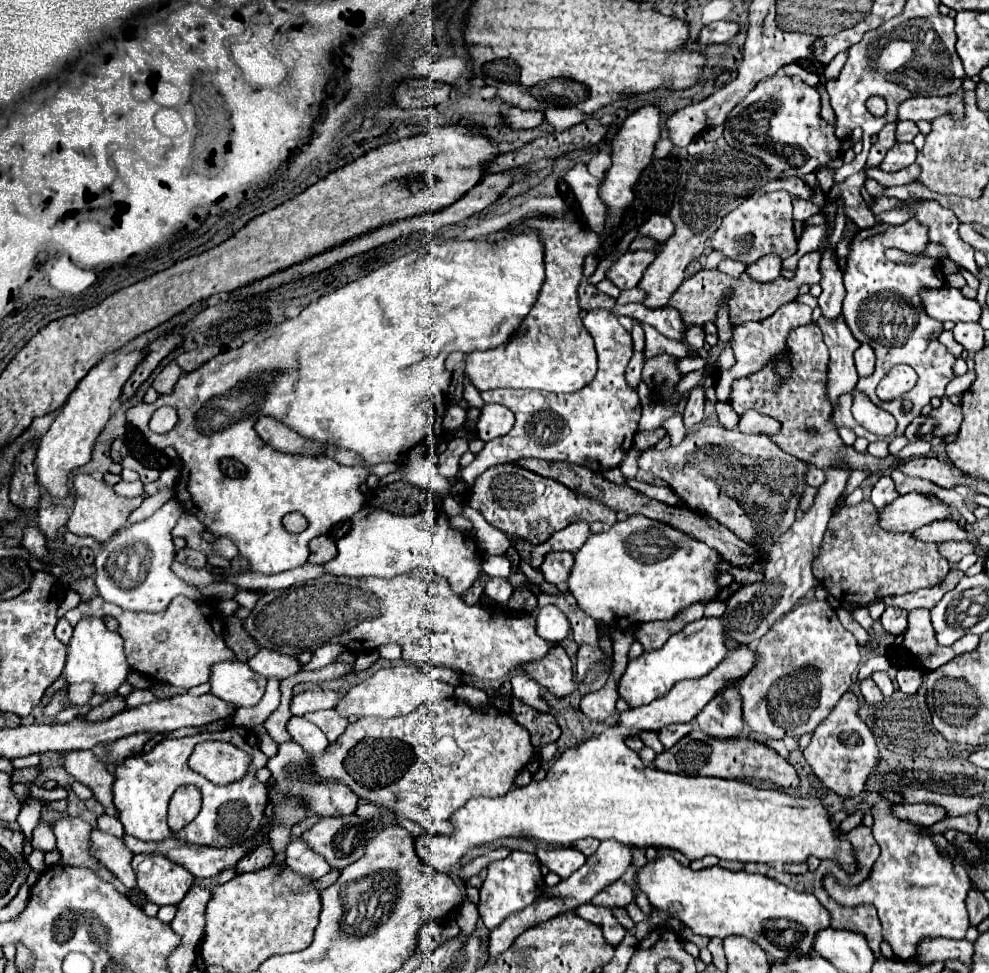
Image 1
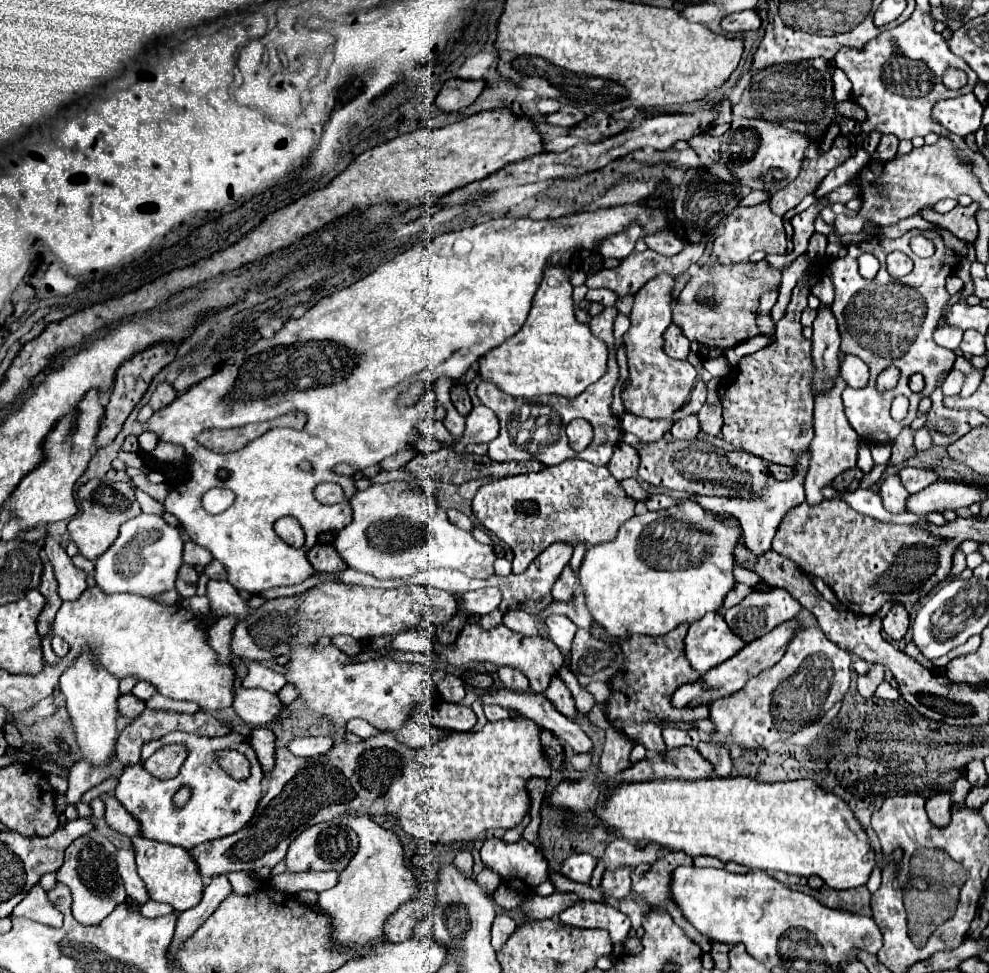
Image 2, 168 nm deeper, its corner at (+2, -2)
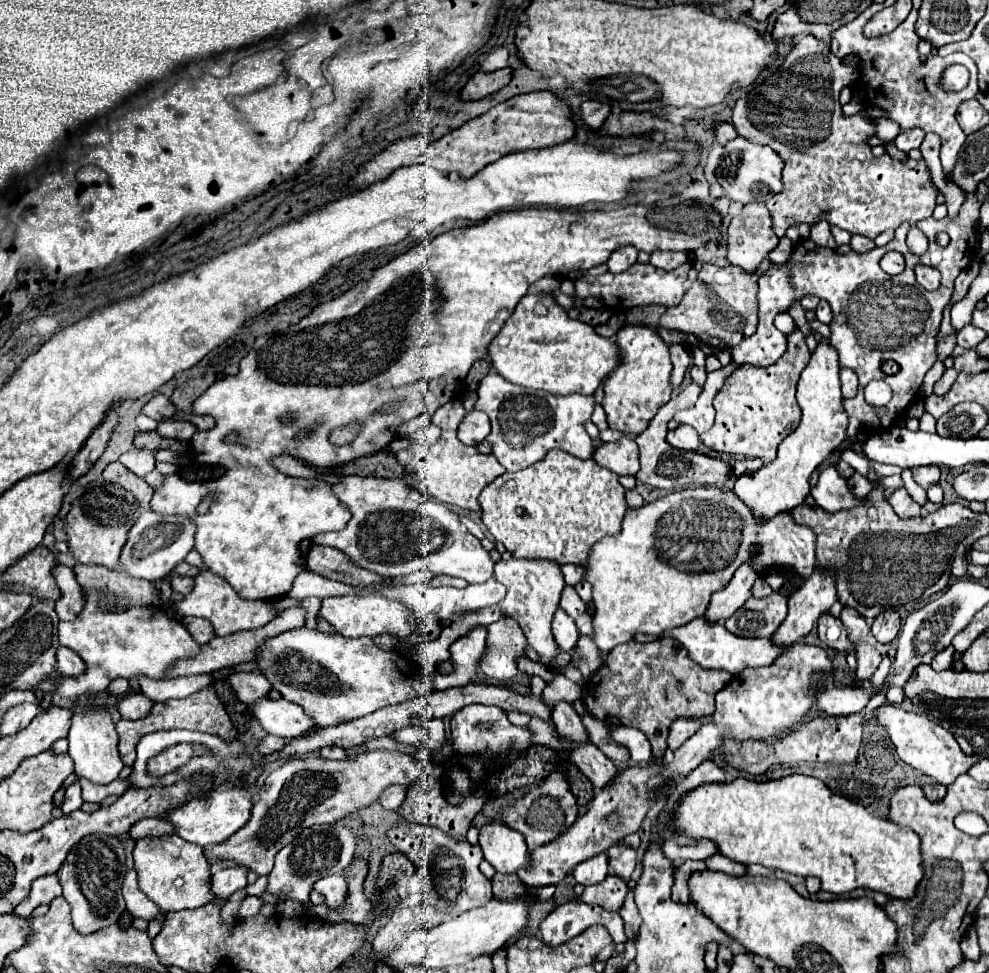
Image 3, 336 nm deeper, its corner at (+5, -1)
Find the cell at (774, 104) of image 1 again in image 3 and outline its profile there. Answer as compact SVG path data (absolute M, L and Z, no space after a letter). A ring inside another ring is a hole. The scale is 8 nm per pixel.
M736 137L724 147L724 151L724 159L716 169L716 179L730 201L738 201L742 205L754 201L764 203L782 189L782 159L770 147L750 143L744 137Z

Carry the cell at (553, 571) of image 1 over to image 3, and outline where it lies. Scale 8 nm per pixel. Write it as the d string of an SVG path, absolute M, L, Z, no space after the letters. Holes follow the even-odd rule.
M564 587L560 607L576 621L576 627L578 627L580 635L592 637L594 631L592 631L592 617L588 613L588 605L578 597L574 587Z

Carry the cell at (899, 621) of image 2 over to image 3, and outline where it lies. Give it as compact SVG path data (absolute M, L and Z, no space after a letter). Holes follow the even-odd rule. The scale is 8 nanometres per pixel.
M884 611L872 621L872 635L880 643L890 643L900 631L900 615L898 611Z

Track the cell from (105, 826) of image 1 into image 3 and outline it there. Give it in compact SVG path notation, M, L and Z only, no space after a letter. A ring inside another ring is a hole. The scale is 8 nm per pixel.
M178 835L138 839L134 849L134 867L138 873L140 891L166 913L196 909L206 903L224 905L224 901L218 899L210 889L210 863L206 861L202 847L188 843Z

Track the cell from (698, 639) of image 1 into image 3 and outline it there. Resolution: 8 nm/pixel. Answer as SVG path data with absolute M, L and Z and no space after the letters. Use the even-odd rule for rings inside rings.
M698 617L694 621L690 621L684 627L676 627L672 631L668 631L670 637L680 639L680 643L688 649L690 657L702 665L704 669L724 669L732 675L742 673L742 669L746 667L764 667L764 665L772 665L784 651L786 647L778 647L772 643L772 639L744 639L744 637L734 637L728 629L724 629L722 623L716 625L708 625L704 617Z

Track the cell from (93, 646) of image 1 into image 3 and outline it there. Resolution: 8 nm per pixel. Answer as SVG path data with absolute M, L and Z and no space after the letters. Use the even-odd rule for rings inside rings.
M86 707L72 717L72 727L68 733L68 741L70 741L68 753L76 765L74 773L80 777L86 777L90 783L96 783L96 785L112 783L124 767L124 763L120 761L120 755L118 755L118 733L114 727L116 725L114 717L118 717L116 711L86 709Z

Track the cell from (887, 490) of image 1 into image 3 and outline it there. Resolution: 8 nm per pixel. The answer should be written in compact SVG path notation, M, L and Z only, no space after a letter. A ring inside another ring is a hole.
M896 489L890 497L888 497L888 503L892 505L894 513L902 519L910 519L910 517L920 517L922 515L922 509L920 505L908 495L906 489Z

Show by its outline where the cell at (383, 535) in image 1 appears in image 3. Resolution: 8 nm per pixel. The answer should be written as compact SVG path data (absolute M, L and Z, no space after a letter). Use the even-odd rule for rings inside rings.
M342 477L340 483L332 485L334 495L346 503L352 513L352 519L342 531L334 533L318 533L312 541L316 545L328 545L344 551L356 565L374 571L384 577L402 577L414 571L430 569L434 575L450 575L460 577L468 583L482 583L494 573L494 561L490 559L488 551L480 545L480 541L468 533L468 529L460 523L460 517L450 511L442 503L434 503L424 495L408 489L400 479L378 479L378 477Z

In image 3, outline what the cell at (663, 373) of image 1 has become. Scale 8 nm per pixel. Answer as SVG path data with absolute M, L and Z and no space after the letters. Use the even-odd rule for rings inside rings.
M638 325L622 327L616 335L616 343L622 349L622 363L604 383L602 407L606 411L606 421L610 429L642 433L658 409L670 401L672 363L668 357L668 345L654 329Z

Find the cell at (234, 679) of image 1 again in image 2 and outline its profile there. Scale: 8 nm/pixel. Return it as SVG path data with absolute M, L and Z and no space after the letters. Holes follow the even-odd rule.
M233 688L233 710L241 720L253 726L267 726L273 720L283 720L289 710L277 698L261 688Z

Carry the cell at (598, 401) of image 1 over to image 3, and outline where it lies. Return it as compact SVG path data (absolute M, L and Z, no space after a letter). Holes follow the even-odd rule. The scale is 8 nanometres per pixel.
M490 371L482 381L480 381L480 387L478 387L478 399L474 403L474 409L476 411L484 411L488 417L490 417L490 423L492 423L492 431L490 435L486 437L492 447L494 447L494 455L496 459L508 469L508 471L520 471L524 467L530 467L534 465L536 461L544 459L544 455L550 451L550 449L562 449L562 451L568 451L572 453L574 457L578 459L588 459L592 457L594 453L594 447L592 447L592 441L590 441L590 435L586 433L584 429L584 421L590 419L592 411L594 411L594 397L590 395L580 395L580 393L574 393L574 395L550 395L550 393L542 393L542 391L532 391L532 389L526 389L526 387L520 387L520 385L514 385L510 381L506 381L504 377L500 377L496 371Z

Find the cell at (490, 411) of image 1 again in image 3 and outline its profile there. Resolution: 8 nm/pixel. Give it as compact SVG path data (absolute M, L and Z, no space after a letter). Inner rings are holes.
M482 411L468 413L458 427L458 439L464 445L472 445L472 447L480 445L488 437L488 433L490 433L490 419Z

